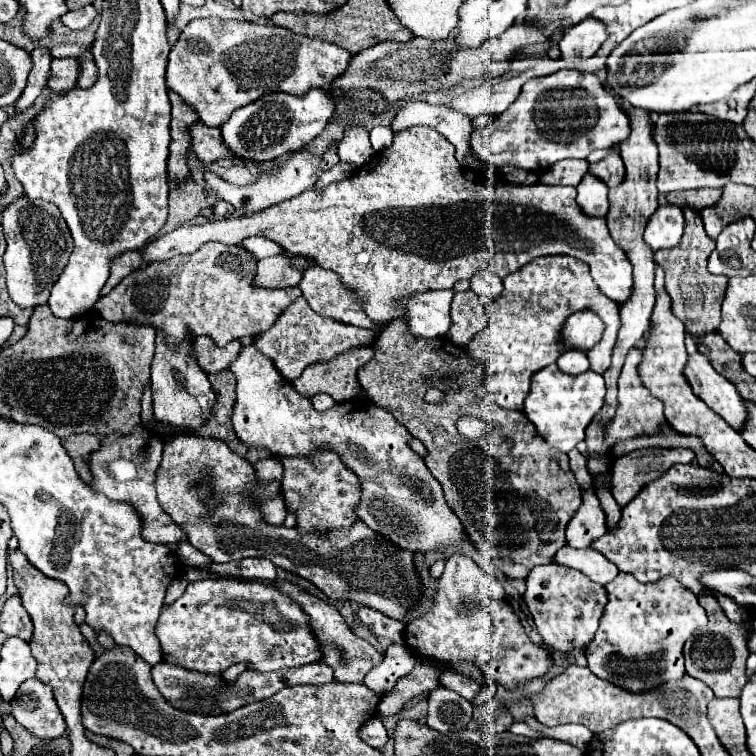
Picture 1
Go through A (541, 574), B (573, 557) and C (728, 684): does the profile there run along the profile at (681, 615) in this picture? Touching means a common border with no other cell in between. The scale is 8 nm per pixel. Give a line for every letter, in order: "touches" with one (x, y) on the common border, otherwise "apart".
A: touches (600, 618)
B: touches (613, 579)
C: touches (694, 632)

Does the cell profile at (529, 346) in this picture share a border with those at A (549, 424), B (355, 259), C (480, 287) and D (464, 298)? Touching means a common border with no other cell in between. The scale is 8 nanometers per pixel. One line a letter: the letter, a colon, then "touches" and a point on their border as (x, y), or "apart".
A: touches (529, 382)
B: touches (575, 258)
C: touches (499, 295)
D: touches (482, 328)

